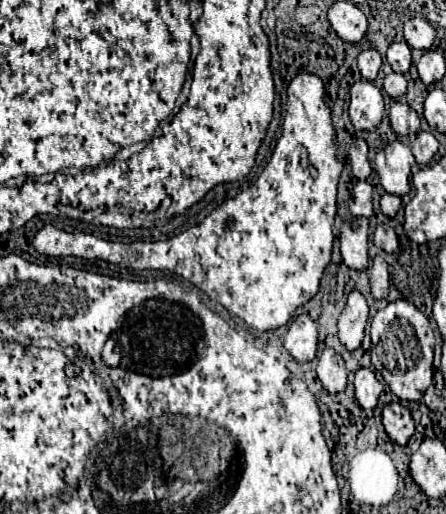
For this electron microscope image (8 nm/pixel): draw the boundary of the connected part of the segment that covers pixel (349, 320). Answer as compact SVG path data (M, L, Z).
M351 291L347 297L347 305L339 317L339 339L349 351L361 347L367 319L369 319L369 305L365 297L359 291Z

